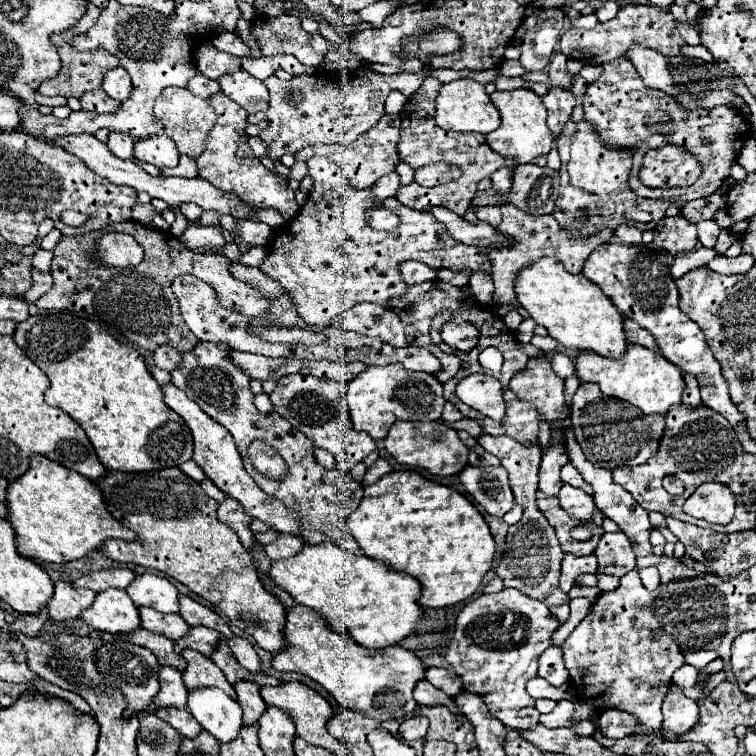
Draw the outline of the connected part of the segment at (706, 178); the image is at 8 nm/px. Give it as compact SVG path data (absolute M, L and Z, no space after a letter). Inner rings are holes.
M625 57L603 65L603 73L599 75L599 79L587 85L587 93L581 105L585 111L585 121L593 125L607 149L633 151L633 167L629 173L631 189L645 199L671 199L679 209L683 209L693 199L701 199L715 193L721 183L731 175L731 167L739 151L743 149L745 141L753 135L753 125L741 111L729 109L727 105L717 105L713 109L697 107L691 111L685 109L679 101L675 101L671 95L643 87L643 81L639 81L635 67ZM703 141L709 141L709 145L705 145ZM665 145L685 147L687 151L693 151L693 155L699 157L703 169L699 183L671 191L647 189L645 185L639 185L639 165L643 155L649 149Z

